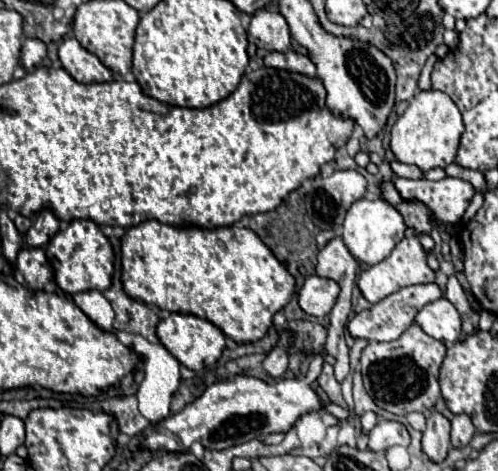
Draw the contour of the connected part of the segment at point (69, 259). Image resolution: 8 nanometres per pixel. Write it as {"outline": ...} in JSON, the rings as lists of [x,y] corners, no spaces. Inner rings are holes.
{"outline":[[[71,221],[63,231],[59,231],[49,245],[45,247],[45,255],[53,267],[55,283],[65,293],[81,293],[89,289],[105,291],[111,285],[111,273],[113,273],[113,249],[107,241],[107,237],[101,233],[101,229],[93,221]]]}

